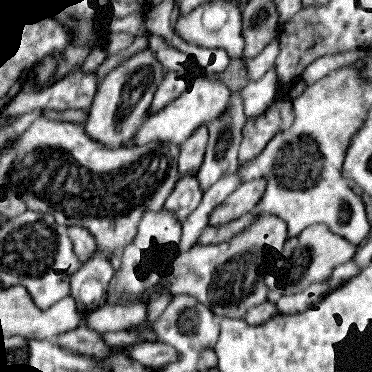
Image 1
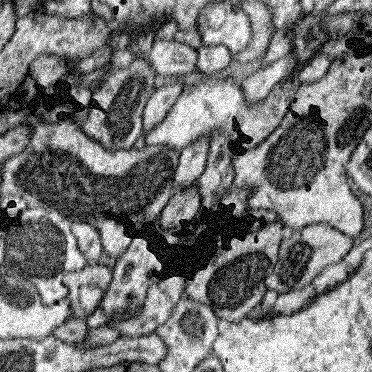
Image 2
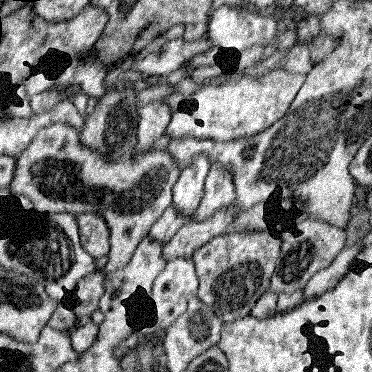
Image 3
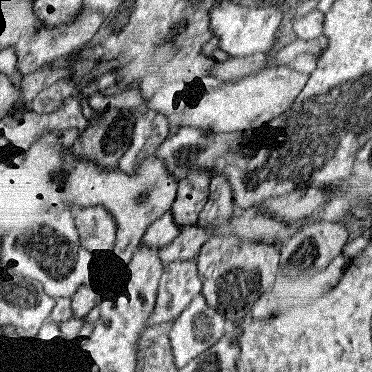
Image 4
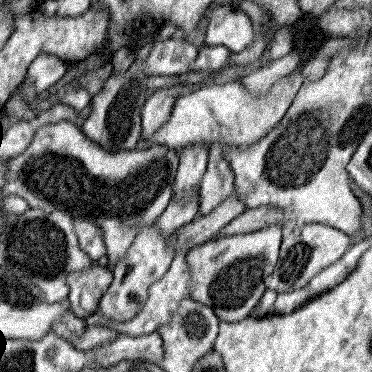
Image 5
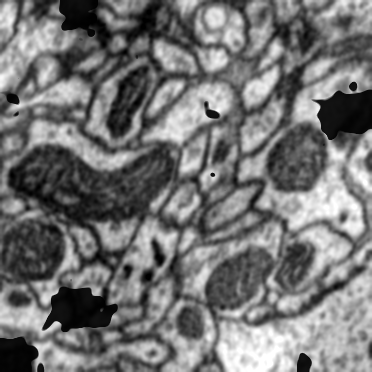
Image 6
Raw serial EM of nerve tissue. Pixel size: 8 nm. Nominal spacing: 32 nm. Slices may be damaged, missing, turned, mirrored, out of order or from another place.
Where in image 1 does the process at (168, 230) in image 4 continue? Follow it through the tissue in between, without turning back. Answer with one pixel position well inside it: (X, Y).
(187, 195)

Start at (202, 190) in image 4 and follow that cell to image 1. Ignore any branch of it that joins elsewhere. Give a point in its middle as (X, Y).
(192, 153)

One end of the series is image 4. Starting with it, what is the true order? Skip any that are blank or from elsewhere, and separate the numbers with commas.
4, 3, 5, 2, 6, 1

